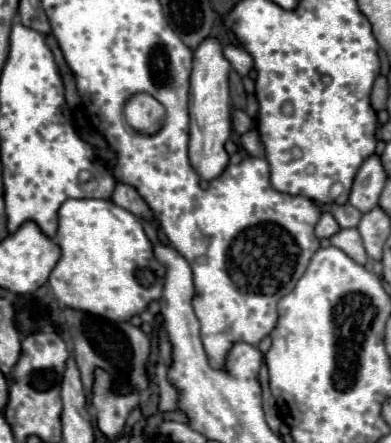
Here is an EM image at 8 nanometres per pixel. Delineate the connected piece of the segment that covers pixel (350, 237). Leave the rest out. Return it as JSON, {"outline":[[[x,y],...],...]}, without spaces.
{"outline":[[[342,229],[338,231],[334,237],[330,237],[330,243],[338,249],[342,249],[352,261],[356,261],[358,265],[366,265],[368,255],[364,251],[362,245],[362,237],[358,233],[358,229]]]}

